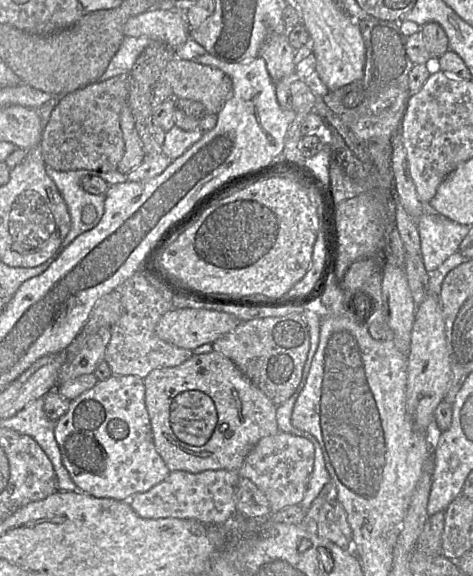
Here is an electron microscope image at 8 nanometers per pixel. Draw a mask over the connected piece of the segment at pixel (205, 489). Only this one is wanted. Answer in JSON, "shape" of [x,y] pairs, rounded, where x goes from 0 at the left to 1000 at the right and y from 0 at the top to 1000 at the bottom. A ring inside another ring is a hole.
{"shape":[[[438,816],[423,821],[364,818],[355,828],[317,851],[279,861],[271,872],[279,885],[298,899],[406,901],[440,911],[469,911],[499,889],[499,845],[507,833],[501,816]]]}

